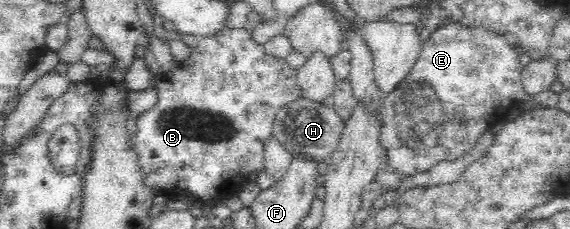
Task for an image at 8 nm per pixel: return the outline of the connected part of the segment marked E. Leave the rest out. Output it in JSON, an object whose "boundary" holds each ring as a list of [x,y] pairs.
{"boundary":[[[458,25],[436,30],[421,46],[411,73],[383,100],[379,143],[388,151],[392,167],[402,175],[414,176],[428,172],[445,160],[465,157],[493,125],[508,119],[516,106],[535,100],[521,83],[522,69],[515,49],[492,33]]]}

